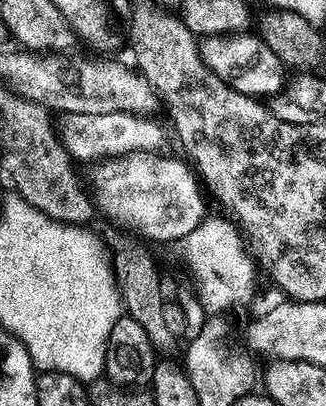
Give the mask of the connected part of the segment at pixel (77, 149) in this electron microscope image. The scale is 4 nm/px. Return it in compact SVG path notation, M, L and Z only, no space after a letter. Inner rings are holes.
M73 113L62 116L61 138L67 144L67 151L77 161L95 159L94 161L110 161L122 159L125 155L142 155L160 150L162 143L169 139L166 126L158 123L158 118L133 113Z

